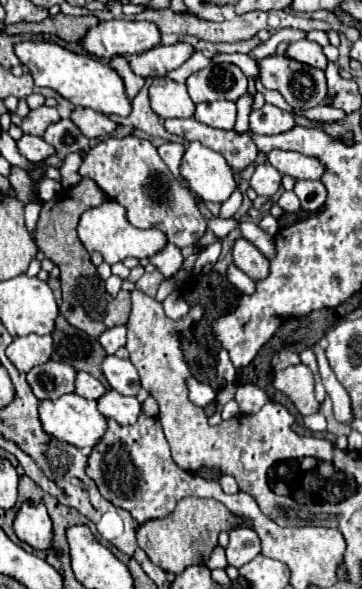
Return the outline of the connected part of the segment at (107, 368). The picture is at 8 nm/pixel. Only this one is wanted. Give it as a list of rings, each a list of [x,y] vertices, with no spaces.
[[[107,355],[101,371],[107,379],[107,383],[117,389],[123,395],[137,395],[141,383],[135,365],[129,359],[119,359],[117,355]]]

